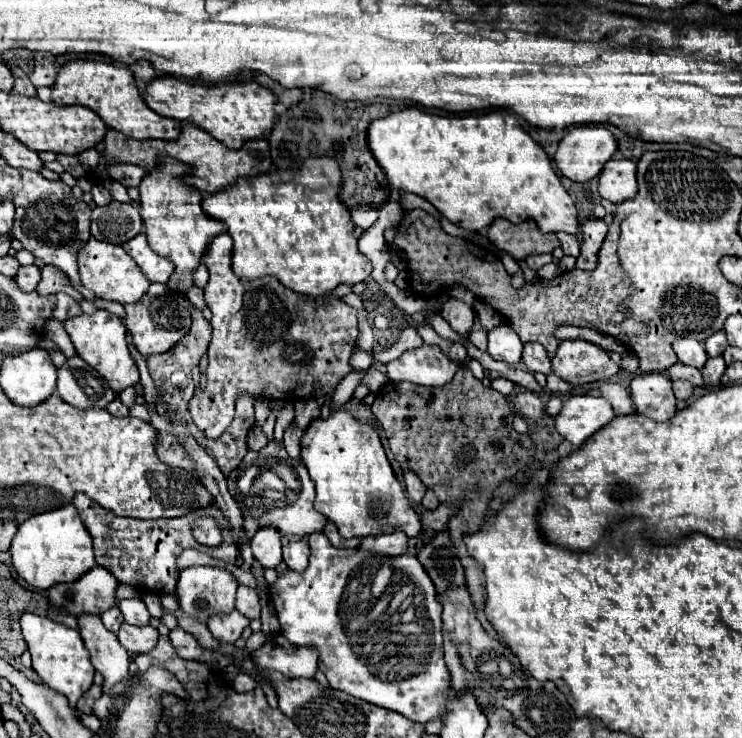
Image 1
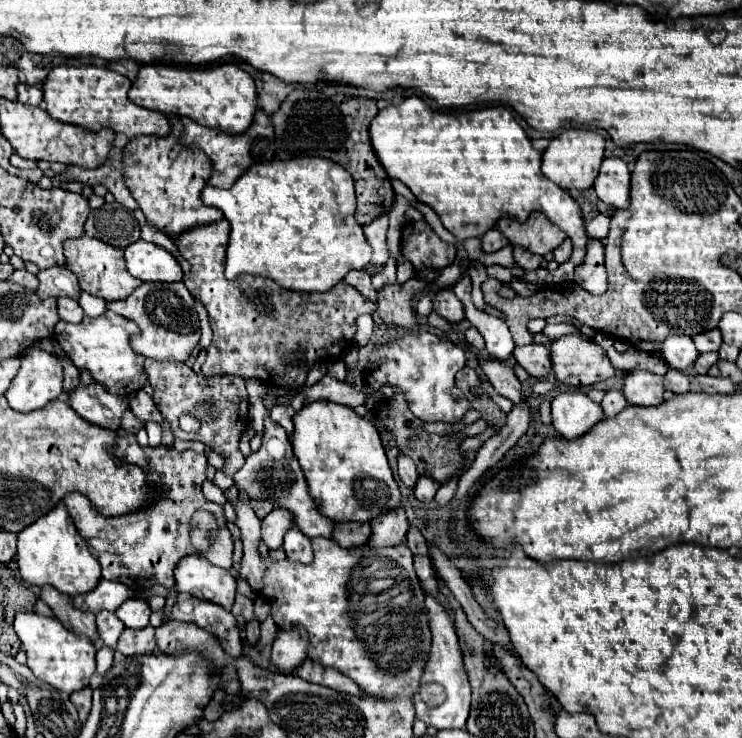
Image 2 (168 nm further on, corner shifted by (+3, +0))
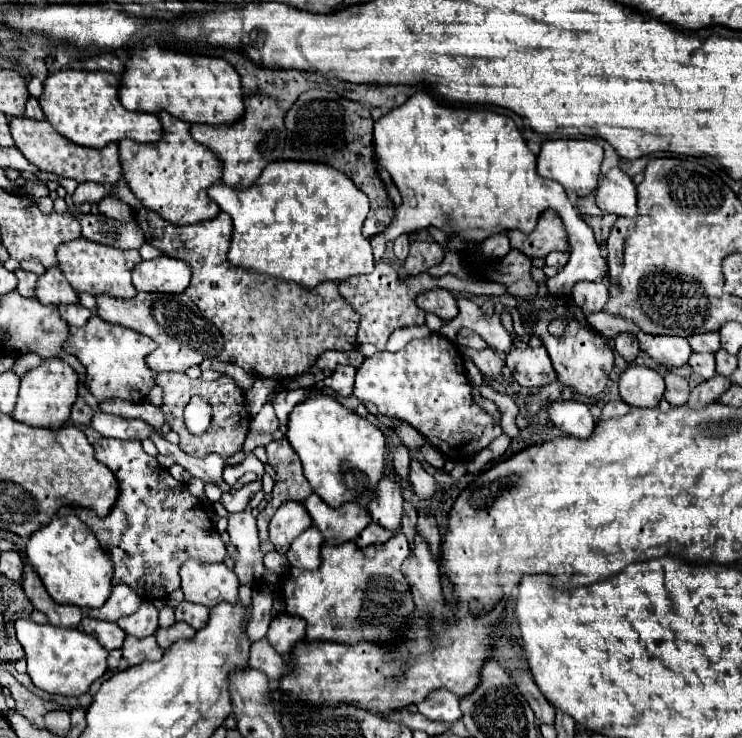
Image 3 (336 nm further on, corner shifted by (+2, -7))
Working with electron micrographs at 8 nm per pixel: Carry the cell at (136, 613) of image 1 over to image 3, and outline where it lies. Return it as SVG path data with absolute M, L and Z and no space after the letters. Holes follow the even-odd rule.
M143 601L143 605L133 615L121 617L117 625L125 629L127 635L133 635L137 639L153 635L157 631L157 607L151 601Z

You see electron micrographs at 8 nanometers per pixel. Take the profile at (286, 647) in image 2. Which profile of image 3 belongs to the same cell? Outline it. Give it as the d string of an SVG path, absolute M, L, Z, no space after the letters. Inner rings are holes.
M281 613L271 621L267 639L279 655L289 655L293 647L305 639L305 621Z

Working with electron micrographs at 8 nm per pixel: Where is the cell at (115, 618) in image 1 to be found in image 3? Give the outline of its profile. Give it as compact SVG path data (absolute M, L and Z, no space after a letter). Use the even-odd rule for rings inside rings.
M85 617L81 621L81 629L85 633L89 633L91 637L95 637L107 651L119 649L123 645L123 639L125 639L125 631L121 627L117 627L117 623L109 623L109 621Z

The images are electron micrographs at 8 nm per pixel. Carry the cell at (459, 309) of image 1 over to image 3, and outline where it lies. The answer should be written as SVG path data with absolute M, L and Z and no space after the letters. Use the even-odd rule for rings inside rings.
M433 289L433 291L421 293L421 295L417 297L417 305L419 305L423 311L435 313L435 315L441 317L443 321L449 321L449 319L457 317L457 313L459 313L455 297L453 297L449 291L445 291L445 289Z

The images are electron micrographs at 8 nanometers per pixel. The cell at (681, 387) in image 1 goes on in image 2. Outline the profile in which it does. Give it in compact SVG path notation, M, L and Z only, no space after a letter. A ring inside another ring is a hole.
M670 368L668 374L664 376L664 388L670 390L672 394L686 394L690 390L690 380L684 372Z

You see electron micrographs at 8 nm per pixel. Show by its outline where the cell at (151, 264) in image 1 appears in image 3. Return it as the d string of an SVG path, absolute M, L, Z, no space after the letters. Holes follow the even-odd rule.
M173 257L139 261L137 267L133 267L133 285L137 291L183 293L189 281L191 281L189 265Z

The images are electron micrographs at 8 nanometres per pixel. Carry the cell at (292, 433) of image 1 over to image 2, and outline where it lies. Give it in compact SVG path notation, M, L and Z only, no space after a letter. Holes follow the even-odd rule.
M276 404L276 406L270 410L270 418L272 418L274 422L278 422L280 426L284 426L284 430L286 430L288 434L294 430L292 416L294 416L294 408L288 406L288 404Z

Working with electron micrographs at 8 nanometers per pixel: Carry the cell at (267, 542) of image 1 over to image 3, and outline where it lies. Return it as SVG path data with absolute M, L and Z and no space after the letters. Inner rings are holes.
M295 501L283 503L269 523L269 539L277 551L287 551L291 541L311 527L309 513Z

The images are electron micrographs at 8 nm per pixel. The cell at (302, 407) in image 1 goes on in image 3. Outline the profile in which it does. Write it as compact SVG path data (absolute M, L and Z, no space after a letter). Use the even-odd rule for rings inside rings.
M339 365L331 377L323 379L323 385L329 387L339 397L349 397L353 393L353 379L355 379L355 367Z

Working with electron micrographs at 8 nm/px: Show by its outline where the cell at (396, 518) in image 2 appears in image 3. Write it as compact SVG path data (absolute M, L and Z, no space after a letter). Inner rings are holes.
M383 479L377 485L377 497L369 505L369 513L371 513L373 523L397 535L401 529L401 517L403 517L401 487L389 479Z

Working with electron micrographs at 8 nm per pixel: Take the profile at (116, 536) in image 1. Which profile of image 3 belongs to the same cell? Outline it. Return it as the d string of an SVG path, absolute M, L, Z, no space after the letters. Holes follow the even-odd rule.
M103 437L97 443L93 443L93 447L95 447L95 457L101 463L105 463L111 471L119 473L121 495L113 511L105 519L97 519L97 515L89 509L79 509L77 515L93 531L103 551L107 551L113 563L113 579L111 579L113 585L123 583L131 587L143 601L167 599L167 595L179 587L179 567L187 559L201 559L203 563L221 563L225 559L225 543L219 531L215 529L209 513L203 509L201 501L195 495L191 495L185 483L171 477L171 473L165 467L161 467L155 457L147 455L141 443Z

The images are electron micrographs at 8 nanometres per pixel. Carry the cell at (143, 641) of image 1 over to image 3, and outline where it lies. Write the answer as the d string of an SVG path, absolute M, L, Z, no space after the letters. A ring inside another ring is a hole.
M127 635L121 651L123 651L123 659L129 665L139 665L143 661L159 661L163 655L163 649L157 645L153 635L143 637L143 639L135 639Z

